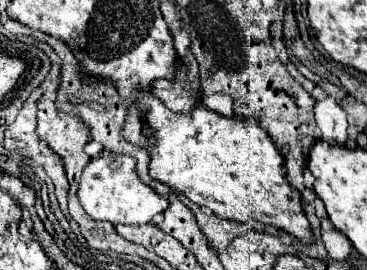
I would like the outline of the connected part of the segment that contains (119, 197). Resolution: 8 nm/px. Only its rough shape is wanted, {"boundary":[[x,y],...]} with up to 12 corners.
{"boundary":[[100,152],[78,198],[110,224],[150,224],[168,208],[136,176],[136,160]]}

